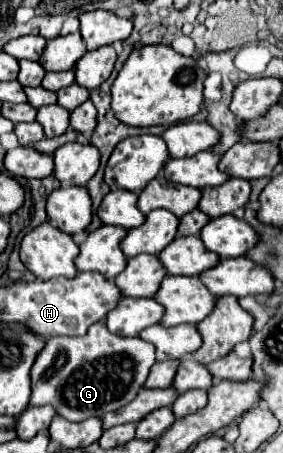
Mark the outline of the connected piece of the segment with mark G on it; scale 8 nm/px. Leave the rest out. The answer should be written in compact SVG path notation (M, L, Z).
M104 320L96 322L88 334L76 336L76 338L48 338L44 350L38 354L34 366L32 366L32 406L44 406L52 404L60 416L72 422L82 422L92 416L104 416L106 412L114 412L120 406L126 406L136 398L136 394L144 388L144 382L148 378L148 372L152 364L156 362L156 348L134 336L124 338L118 334L112 334L106 330Z

